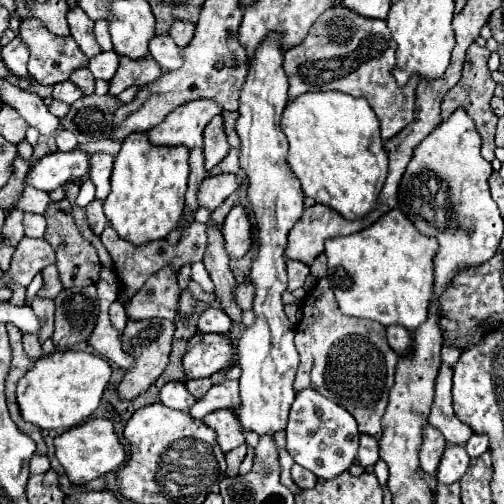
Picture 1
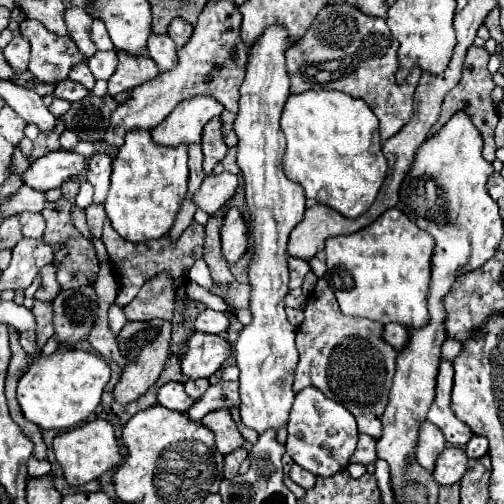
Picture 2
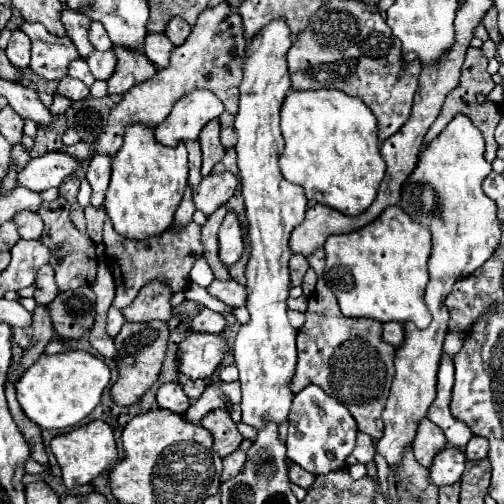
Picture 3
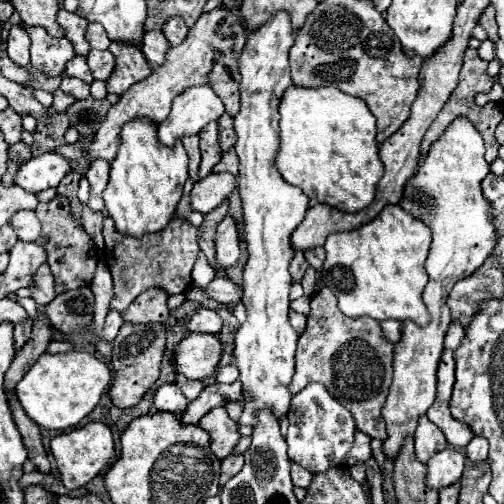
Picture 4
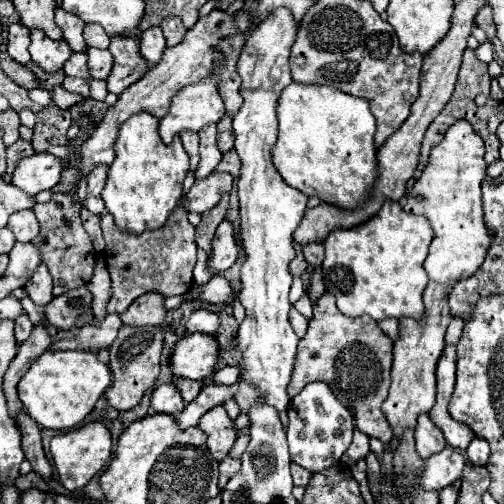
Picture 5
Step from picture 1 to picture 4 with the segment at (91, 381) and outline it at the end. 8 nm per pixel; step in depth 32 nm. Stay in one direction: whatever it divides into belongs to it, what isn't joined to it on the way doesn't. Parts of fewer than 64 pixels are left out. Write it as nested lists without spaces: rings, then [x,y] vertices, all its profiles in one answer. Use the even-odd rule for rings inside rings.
[[[70,350],[64,354],[42,354],[16,384],[16,396],[24,412],[40,428],[68,430],[78,426],[96,408],[110,380],[110,368],[90,352]]]

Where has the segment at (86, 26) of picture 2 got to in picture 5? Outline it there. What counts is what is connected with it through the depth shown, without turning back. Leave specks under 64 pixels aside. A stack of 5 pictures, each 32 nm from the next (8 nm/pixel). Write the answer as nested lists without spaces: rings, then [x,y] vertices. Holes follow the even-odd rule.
[[[62,8],[56,10],[56,24],[62,28],[64,32],[64,40],[68,40],[68,44],[72,44],[74,52],[86,52],[88,44],[82,36],[82,30],[86,26],[84,20],[80,20],[78,16],[72,16],[68,12],[64,12]]]

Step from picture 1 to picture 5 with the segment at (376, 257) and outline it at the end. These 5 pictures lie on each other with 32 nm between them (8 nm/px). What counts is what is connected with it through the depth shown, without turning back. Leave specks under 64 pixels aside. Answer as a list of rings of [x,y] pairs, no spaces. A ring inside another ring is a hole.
[[[386,202],[376,218],[356,228],[328,234],[328,240],[324,240],[326,258],[322,262],[324,286],[336,296],[338,308],[346,316],[368,314],[374,320],[424,320],[422,292],[428,284],[428,274],[422,264],[430,242],[432,228],[424,216],[404,212],[398,202]]]

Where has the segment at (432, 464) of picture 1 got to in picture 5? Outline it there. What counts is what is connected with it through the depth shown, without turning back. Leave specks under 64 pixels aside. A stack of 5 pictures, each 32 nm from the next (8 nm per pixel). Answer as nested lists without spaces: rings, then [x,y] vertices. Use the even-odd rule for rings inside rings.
[[[426,414],[420,416],[414,436],[416,436],[416,452],[422,460],[428,460],[428,456],[446,448],[444,434],[440,432],[440,428]]]

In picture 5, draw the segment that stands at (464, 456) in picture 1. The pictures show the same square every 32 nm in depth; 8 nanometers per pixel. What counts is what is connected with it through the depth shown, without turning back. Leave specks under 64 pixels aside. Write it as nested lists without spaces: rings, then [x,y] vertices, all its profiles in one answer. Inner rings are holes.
[[[446,446],[442,452],[430,456],[428,462],[424,462],[424,472],[418,482],[424,490],[442,490],[462,476],[464,464],[466,458],[452,446]]]

